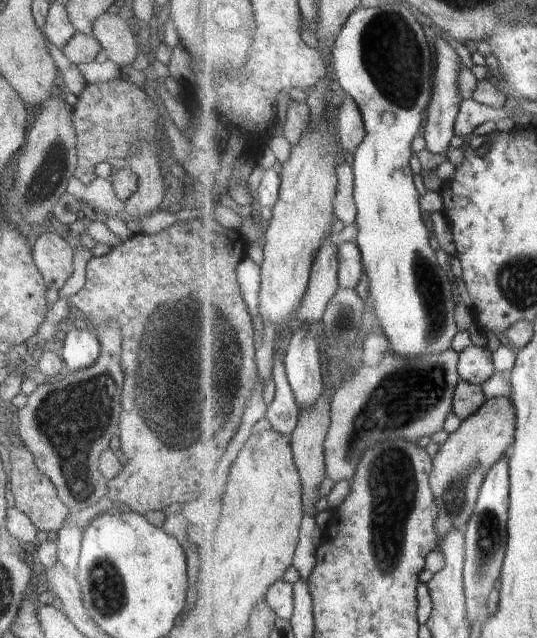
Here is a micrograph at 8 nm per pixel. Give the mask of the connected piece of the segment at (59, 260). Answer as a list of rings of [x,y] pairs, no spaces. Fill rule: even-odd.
[[[46,228],[34,243],[33,260],[47,289],[61,289],[71,277],[74,263],[73,247],[53,230]]]

